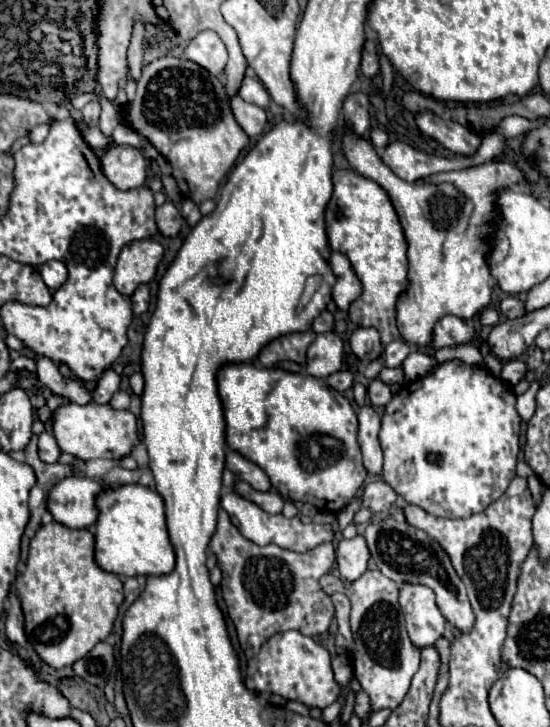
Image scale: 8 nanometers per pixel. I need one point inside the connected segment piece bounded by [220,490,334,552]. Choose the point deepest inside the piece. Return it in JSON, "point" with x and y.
{"point":[259,527]}

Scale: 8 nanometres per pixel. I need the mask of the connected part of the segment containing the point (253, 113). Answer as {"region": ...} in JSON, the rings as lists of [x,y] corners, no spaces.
{"region":[[[238,94],[230,96],[230,102],[232,102],[234,118],[244,128],[244,132],[248,136],[252,136],[252,138],[260,136],[262,130],[264,130],[264,124],[266,124],[266,112],[264,112],[264,108],[254,106],[250,102],[244,102]]]}

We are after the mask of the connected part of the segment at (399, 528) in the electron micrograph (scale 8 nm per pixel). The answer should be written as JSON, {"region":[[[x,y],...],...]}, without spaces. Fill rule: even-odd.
{"region":[[[390,516],[380,520],[378,524],[368,524],[364,538],[368,542],[376,566],[384,576],[388,576],[394,582],[414,582],[414,584],[430,586],[436,592],[436,604],[442,616],[460,632],[470,632],[474,614],[470,608],[470,600],[466,596],[466,586],[454,572],[450,558],[446,556],[446,552],[440,548],[436,540],[428,538],[422,530],[410,526],[408,522]]]}

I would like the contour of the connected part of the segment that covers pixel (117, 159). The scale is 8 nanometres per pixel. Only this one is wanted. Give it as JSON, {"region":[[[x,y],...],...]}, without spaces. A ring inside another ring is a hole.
{"region":[[[116,146],[100,160],[104,176],[118,190],[132,190],[146,182],[148,164],[134,146]]]}

